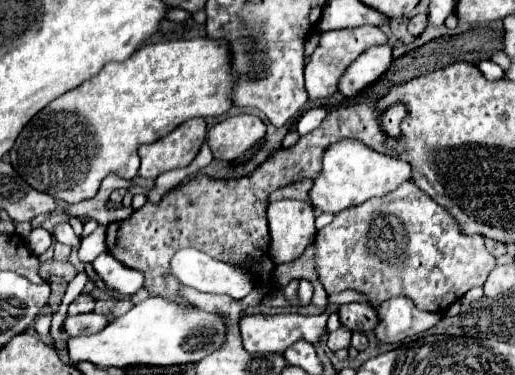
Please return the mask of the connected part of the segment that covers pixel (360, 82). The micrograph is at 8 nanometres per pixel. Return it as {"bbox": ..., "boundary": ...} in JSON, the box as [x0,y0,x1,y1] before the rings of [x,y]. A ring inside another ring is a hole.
{"bbox":[337,44,393,98],"boundary":[[[389,44],[367,48],[365,52],[361,52],[361,56],[357,56],[357,60],[353,60],[353,64],[349,64],[349,70],[345,70],[345,74],[341,76],[337,84],[339,92],[347,98],[357,96],[389,68],[391,58],[393,56]]]}

